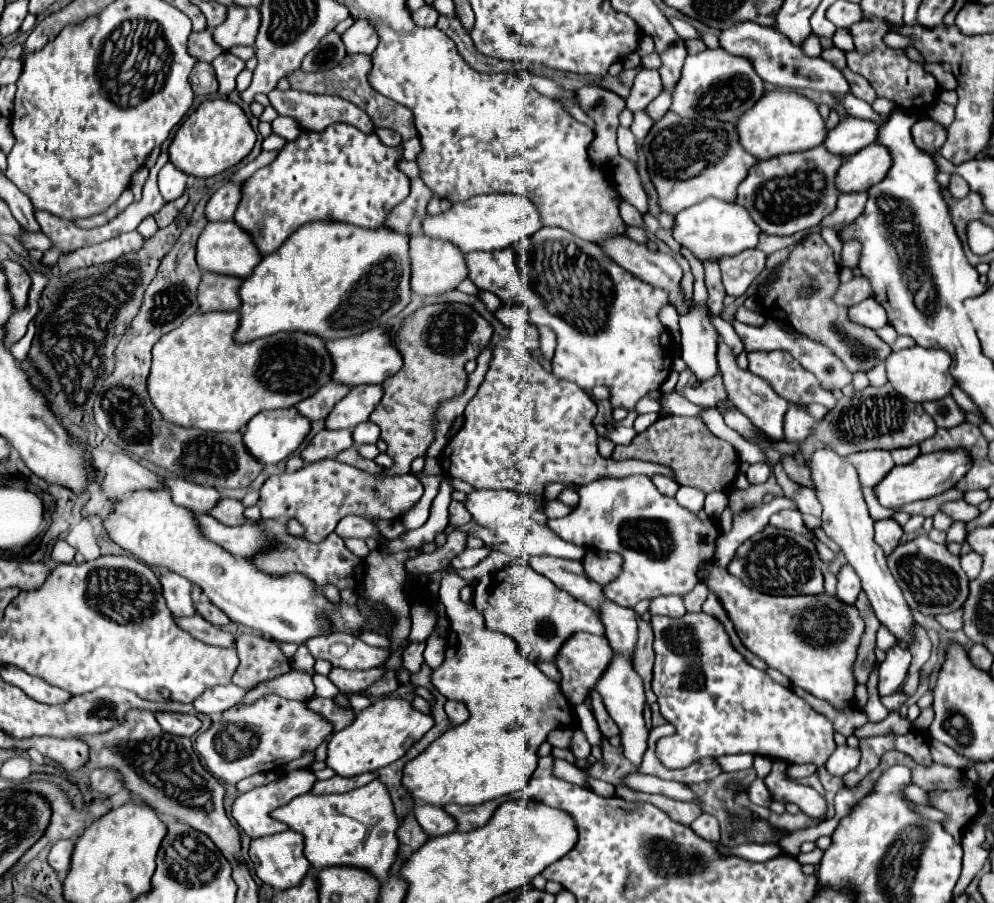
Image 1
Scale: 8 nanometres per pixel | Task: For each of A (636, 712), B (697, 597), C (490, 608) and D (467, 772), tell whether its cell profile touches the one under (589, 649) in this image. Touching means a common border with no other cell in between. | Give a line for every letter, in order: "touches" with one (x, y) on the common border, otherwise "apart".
A: touches (604, 670)
B: apart
C: touches (572, 634)
D: touches (564, 696)

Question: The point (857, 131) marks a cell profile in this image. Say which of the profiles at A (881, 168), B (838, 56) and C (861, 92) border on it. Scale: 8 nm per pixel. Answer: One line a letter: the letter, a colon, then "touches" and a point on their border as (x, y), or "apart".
A: touches (859, 149)
B: apart
C: apart

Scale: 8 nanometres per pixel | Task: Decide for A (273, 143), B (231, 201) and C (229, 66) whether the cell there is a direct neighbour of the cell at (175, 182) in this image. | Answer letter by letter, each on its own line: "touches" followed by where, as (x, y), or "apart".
A: apart
B: apart
C: apart

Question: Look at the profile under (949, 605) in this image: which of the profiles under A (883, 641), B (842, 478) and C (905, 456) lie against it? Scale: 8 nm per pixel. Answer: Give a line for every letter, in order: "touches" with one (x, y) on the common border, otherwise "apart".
A: apart
B: touches (897, 584)
C: apart

